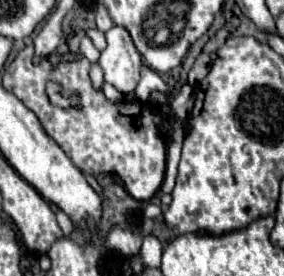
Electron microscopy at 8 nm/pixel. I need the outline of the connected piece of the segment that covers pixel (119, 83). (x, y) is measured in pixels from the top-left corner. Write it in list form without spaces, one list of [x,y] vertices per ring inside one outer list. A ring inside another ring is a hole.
[[[120,26],[106,32],[108,46],[100,52],[98,64],[104,68],[106,82],[112,84],[122,94],[132,94],[140,80],[142,56],[132,44],[130,34]]]

